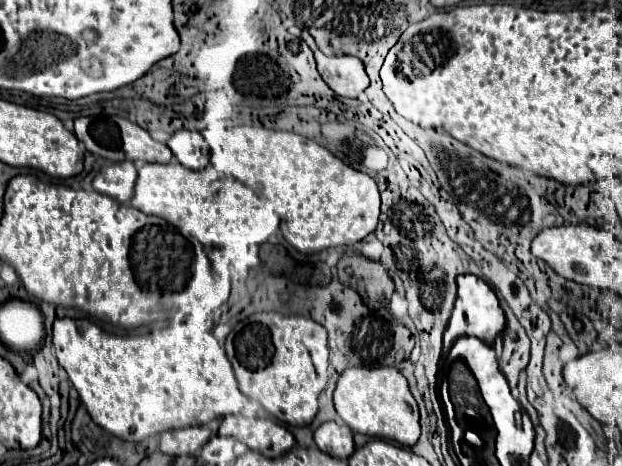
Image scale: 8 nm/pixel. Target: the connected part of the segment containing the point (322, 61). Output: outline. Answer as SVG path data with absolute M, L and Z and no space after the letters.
M303 30L301 38L313 50L315 60L317 60L317 70L335 94L339 94L343 98L363 96L365 88L369 86L369 76L365 74L365 66L359 58L355 58L355 56L325 56L317 48L315 40L307 34L307 30Z

